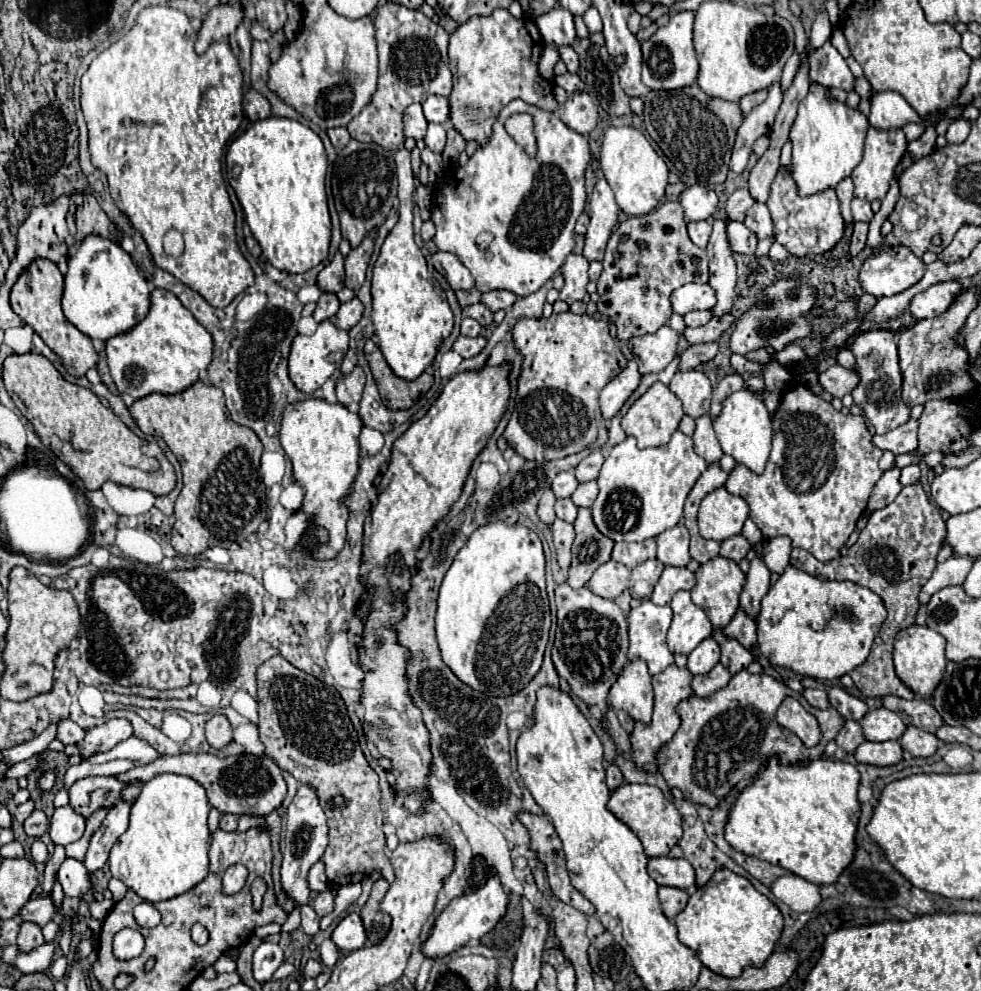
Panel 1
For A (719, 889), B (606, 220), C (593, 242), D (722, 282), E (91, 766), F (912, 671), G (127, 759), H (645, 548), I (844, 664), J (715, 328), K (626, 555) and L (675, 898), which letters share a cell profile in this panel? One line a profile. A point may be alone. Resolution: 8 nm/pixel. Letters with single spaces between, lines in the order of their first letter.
A
B C
D
E G
F
H K
I
J
L

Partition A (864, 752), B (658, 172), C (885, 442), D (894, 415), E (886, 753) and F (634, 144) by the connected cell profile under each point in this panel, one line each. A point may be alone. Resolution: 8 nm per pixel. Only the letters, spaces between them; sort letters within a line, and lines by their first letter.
A E
B F
C
D

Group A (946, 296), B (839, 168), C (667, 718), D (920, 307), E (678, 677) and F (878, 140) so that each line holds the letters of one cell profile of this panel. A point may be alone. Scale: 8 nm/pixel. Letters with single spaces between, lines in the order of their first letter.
A D
B
C E
F

